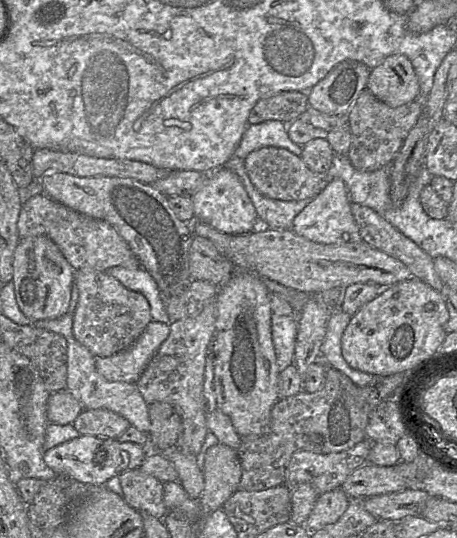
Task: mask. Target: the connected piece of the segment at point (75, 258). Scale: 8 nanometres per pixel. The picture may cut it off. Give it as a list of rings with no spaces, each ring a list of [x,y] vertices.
[[[45,193],[31,196],[22,203],[17,228],[20,239],[42,235],[49,237],[75,271],[82,268],[106,271],[114,266],[128,269],[141,267],[139,260],[115,227],[104,220],[72,210]]]

